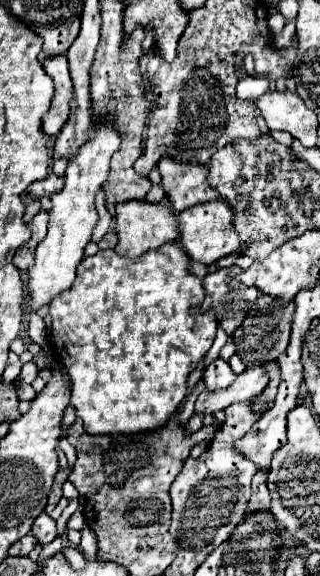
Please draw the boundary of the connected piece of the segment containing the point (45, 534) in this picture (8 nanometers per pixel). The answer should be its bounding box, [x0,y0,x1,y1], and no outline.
[31,514,57,544]

